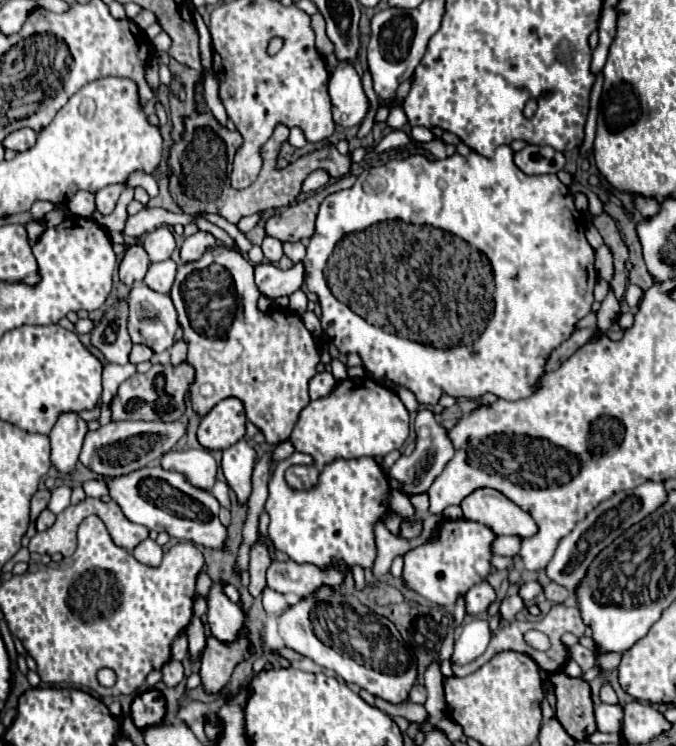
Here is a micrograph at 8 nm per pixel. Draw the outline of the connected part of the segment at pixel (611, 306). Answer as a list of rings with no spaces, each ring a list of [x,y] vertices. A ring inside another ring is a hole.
[[[608,293],[608,297],[604,299],[600,311],[596,313],[596,325],[600,331],[608,333],[608,329],[614,325],[614,321],[618,319],[618,313],[620,313],[620,305],[618,305],[618,299],[614,297],[614,293]]]

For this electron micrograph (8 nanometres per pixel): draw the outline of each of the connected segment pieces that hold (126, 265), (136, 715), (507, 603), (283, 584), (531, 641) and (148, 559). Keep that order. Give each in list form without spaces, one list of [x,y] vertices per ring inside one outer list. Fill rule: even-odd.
[[[140,243],[128,247],[124,253],[124,259],[120,261],[120,281],[124,285],[140,283],[148,271],[148,265],[150,265],[150,259]]]
[[[148,689],[140,693],[132,703],[132,719],[136,727],[146,727],[146,723],[160,723],[166,713],[166,699],[158,689]]]
[[[516,593],[516,595],[510,595],[510,597],[504,597],[502,599],[502,605],[500,605],[500,613],[502,613],[502,619],[514,619],[514,615],[524,607],[524,599]]]
[[[274,561],[268,569],[268,587],[278,593],[296,593],[306,597],[320,587],[340,587],[346,575],[336,567],[318,567],[312,563]]]
[[[529,630],[524,634],[524,639],[531,647],[540,651],[546,651],[550,646],[548,637],[540,631]]]
[[[146,539],[146,541],[142,541],[142,543],[132,551],[132,555],[134,555],[140,563],[144,563],[144,565],[148,565],[148,567],[158,567],[160,561],[162,561],[164,551],[162,551],[162,547],[160,547],[156,541]]]

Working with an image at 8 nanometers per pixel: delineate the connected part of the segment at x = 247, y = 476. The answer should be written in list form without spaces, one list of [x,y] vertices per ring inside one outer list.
[[[242,439],[236,445],[222,451],[222,473],[230,485],[230,489],[236,493],[238,505],[246,505],[248,497],[252,493],[252,469],[256,463],[256,451],[252,445]]]

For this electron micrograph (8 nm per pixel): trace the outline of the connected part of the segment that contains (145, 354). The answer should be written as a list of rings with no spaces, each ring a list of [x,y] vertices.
[[[134,345],[132,351],[130,351],[130,363],[142,363],[142,361],[148,361],[152,357],[152,349],[146,347],[146,345]]]

